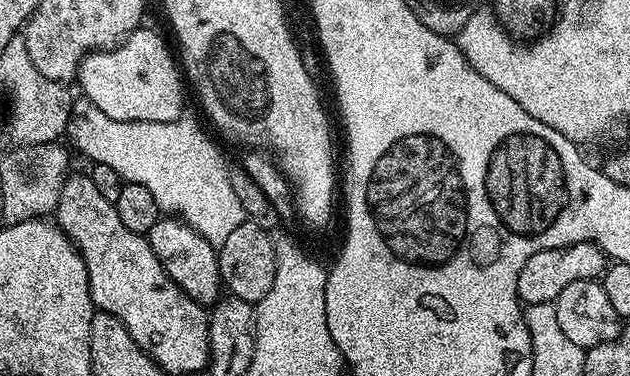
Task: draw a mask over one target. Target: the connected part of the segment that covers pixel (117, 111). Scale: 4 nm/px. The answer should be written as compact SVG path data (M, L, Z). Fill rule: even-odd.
M147 26L140 27L138 30L130 32L129 35L126 36L123 41L121 41L119 47L105 48L98 52L89 52L86 56L84 56L83 61L81 61L79 64L79 70L77 73L77 85L79 84L79 88L81 90L79 92L82 93L84 97L87 97L93 106L101 110L102 114L107 114L109 118L113 118L114 120L136 120L137 122L155 123L173 122L174 120L178 120L180 117L182 117L185 112L185 110L183 110L183 84L185 88L185 80L181 75L180 65L177 63L173 52L172 56L173 57L171 57L170 50L167 49L166 42L163 41L157 33L150 32L150 30L147 29Z

